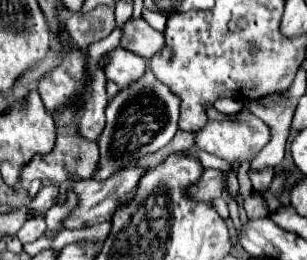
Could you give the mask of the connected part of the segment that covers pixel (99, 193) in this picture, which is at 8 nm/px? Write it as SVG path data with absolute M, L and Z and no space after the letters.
M129 165L129 169L121 169L109 177L109 181L79 181L73 183L71 189L77 195L77 207L63 221L61 229L83 229L103 221L111 221L111 215L121 205L125 193L131 193L137 187L137 181L145 169L137 165Z

